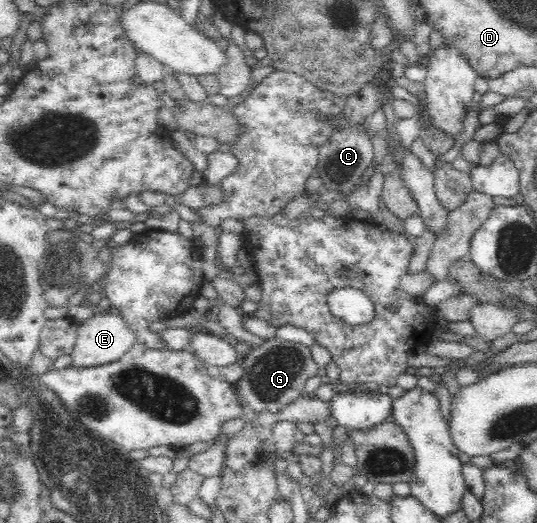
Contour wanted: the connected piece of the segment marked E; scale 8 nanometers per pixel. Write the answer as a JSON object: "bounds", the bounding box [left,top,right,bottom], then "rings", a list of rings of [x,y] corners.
{"bounds":[73,313,135,367],"rings":[[[93,313],[77,327],[73,366],[91,367],[115,361],[134,343],[135,336],[119,315]]]}

